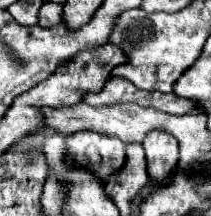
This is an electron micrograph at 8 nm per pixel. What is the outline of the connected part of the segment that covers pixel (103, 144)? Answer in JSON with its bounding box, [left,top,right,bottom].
[68,133,126,179]

